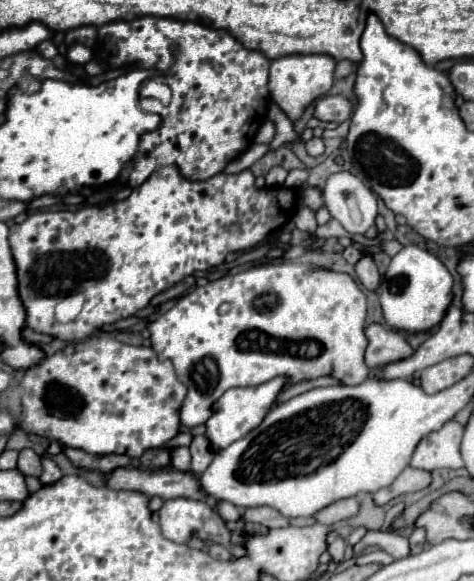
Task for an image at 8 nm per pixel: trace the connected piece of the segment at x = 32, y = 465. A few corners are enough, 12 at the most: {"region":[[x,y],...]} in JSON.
{"region":[[23,450],[23,474],[41,476],[41,458]]}

